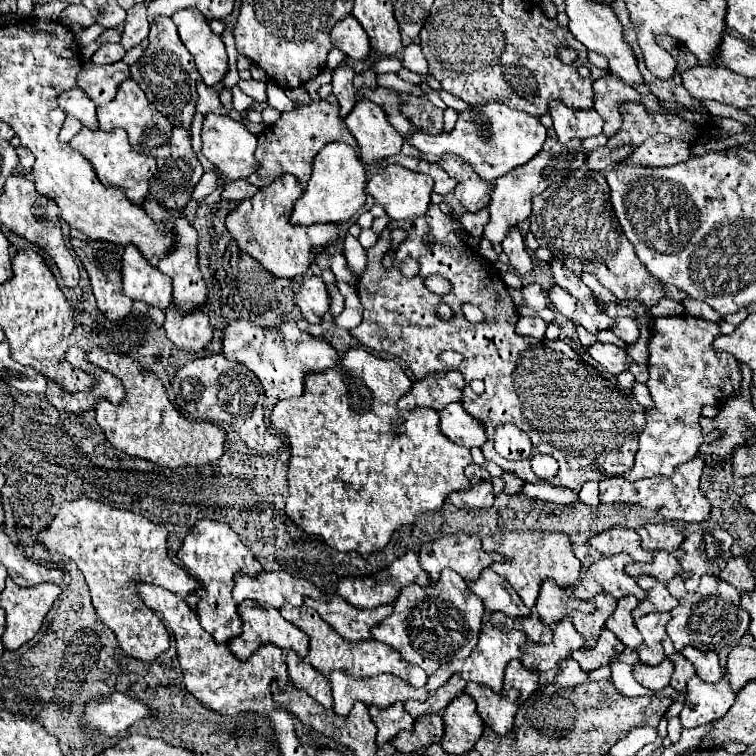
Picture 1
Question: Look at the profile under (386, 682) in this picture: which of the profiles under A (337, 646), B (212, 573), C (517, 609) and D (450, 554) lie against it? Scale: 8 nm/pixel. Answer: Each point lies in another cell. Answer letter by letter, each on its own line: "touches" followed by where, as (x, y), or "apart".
A: touches (376, 676)
B: apart
C: apart
D: apart

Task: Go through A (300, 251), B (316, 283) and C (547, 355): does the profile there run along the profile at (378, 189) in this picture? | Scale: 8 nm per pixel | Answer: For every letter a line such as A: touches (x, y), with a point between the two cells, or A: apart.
A: apart
B: apart
C: touches (413, 217)

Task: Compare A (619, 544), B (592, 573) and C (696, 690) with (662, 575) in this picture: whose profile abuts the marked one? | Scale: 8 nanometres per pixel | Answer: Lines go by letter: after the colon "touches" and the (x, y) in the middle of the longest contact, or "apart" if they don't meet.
A: touches (645, 562)
B: touches (628, 574)
C: apart

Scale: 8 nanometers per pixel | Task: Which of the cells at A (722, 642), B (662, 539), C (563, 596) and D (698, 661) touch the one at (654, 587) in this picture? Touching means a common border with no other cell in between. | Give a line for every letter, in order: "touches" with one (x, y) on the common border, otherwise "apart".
A: touches (673, 596)
B: apart
C: apart
D: apart

